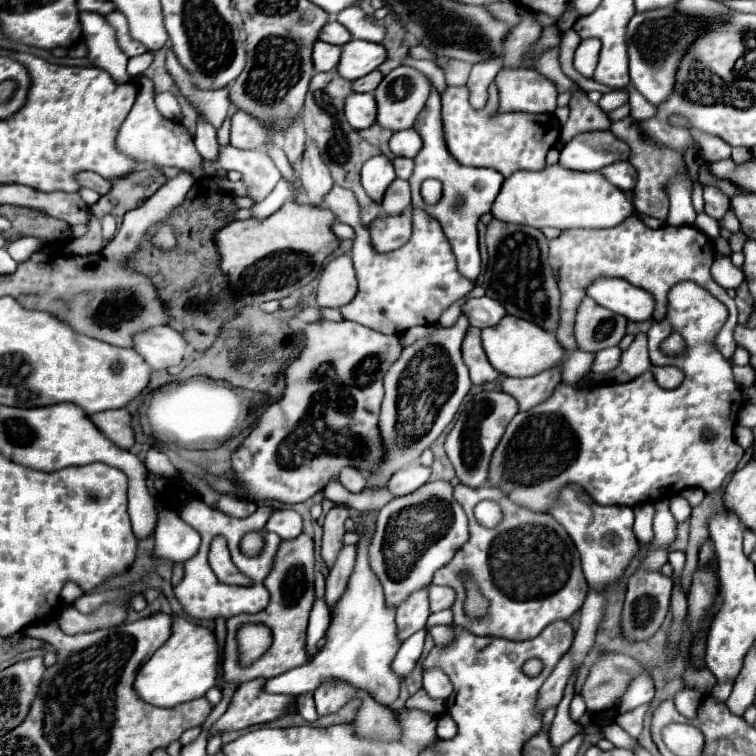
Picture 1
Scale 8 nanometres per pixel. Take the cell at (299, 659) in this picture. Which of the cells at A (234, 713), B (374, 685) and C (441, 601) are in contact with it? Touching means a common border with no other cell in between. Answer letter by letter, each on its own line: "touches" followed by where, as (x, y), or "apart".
A: touches (253, 679)
B: touches (287, 671)
C: apart

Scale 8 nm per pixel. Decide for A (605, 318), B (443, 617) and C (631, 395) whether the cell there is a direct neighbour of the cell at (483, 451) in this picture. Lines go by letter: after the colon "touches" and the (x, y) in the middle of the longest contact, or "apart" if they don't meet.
A: apart
B: apart
C: touches (497, 445)

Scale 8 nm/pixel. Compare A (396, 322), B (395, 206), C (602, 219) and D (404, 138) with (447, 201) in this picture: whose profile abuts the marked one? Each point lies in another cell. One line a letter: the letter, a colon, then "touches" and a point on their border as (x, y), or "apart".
A: touches (447, 241)
B: touches (409, 192)
C: touches (497, 195)
D: touches (421, 138)

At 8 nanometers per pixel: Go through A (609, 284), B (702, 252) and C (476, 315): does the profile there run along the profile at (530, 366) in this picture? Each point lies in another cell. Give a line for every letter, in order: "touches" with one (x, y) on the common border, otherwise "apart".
A: apart
B: touches (560, 342)
C: touches (496, 324)

